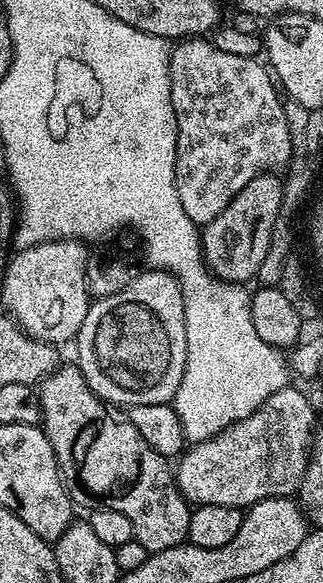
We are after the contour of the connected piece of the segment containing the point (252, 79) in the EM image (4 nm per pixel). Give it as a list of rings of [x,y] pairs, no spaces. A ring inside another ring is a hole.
[[[202,37],[183,39],[176,45],[179,46],[171,49],[171,102],[177,119],[177,199],[181,199],[185,215],[202,227],[217,219],[217,215],[229,207],[233,195],[237,195],[245,183],[268,171],[275,171],[278,165],[285,164],[289,159],[291,161],[293,138],[284,98],[262,60],[229,55],[218,49],[214,40]]]

